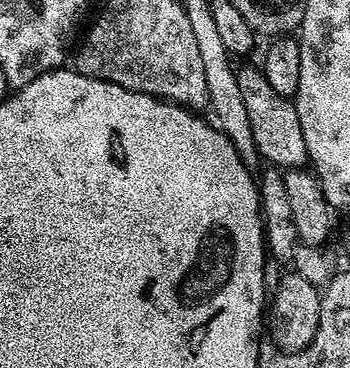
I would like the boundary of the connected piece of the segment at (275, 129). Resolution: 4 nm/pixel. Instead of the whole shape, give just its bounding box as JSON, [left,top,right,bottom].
[236,66,309,170]

